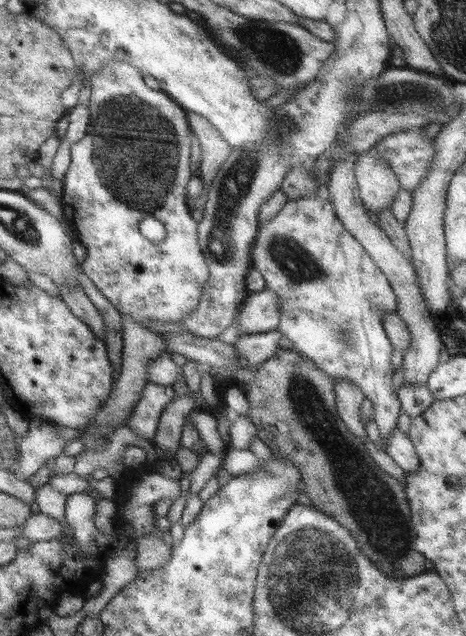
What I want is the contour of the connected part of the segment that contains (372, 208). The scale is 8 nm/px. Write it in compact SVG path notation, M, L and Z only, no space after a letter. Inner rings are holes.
M375 150L361 154L356 162L355 176L361 200L370 214L387 207L391 209L401 187L395 173L377 158Z

